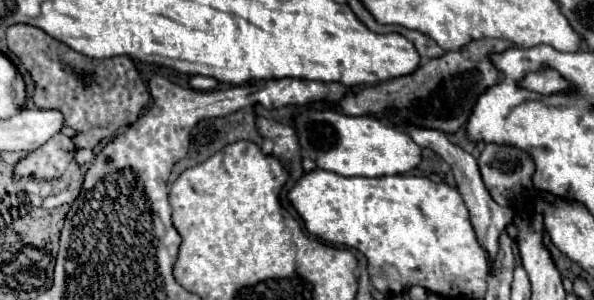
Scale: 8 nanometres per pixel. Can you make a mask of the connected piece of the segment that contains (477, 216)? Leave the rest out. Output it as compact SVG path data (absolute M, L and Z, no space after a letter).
M402 128L406 134L410 134L410 138L422 146L422 148L432 148L436 154L440 154L450 166L452 166L452 172L454 172L454 178L456 178L456 186L458 186L458 192L462 194L462 200L470 212L470 220L472 220L472 226L474 226L474 232L476 232L476 238L478 242L482 244L482 248L486 250L488 254L488 260L494 262L494 256L498 256L498 248L500 248L500 234L504 232L506 224L512 222L512 210L510 208L504 208L504 206L498 206L492 196L488 194L488 190L484 188L482 184L482 178L480 178L480 172L478 172L478 164L476 160L464 152L462 148L454 146L444 132L434 132L430 128Z

